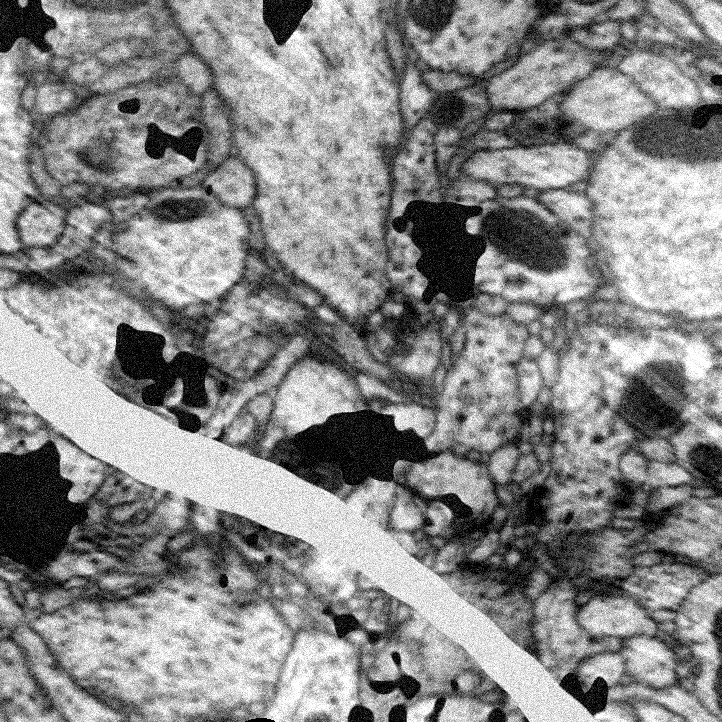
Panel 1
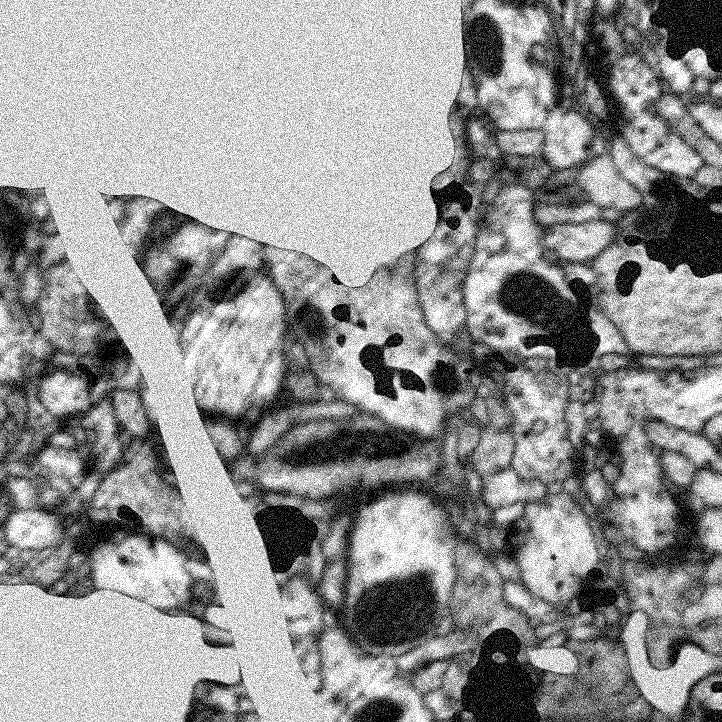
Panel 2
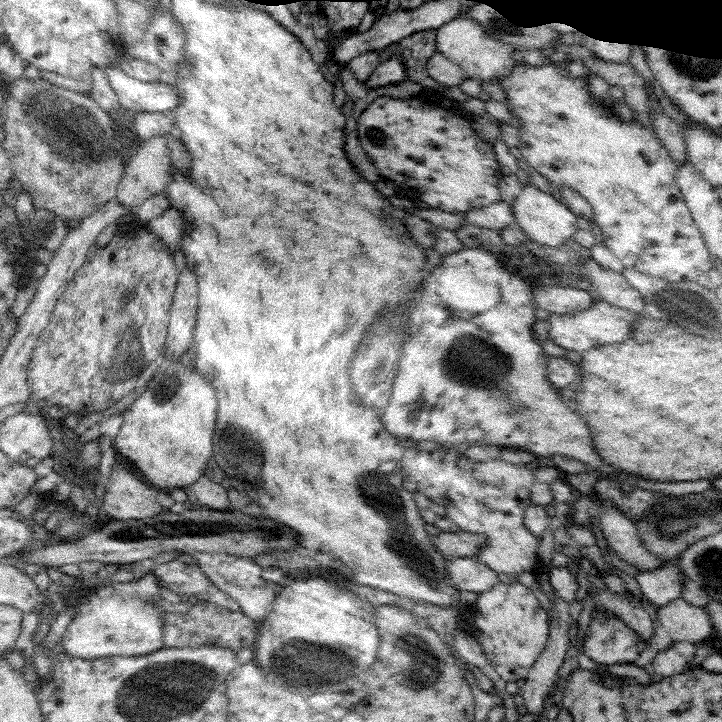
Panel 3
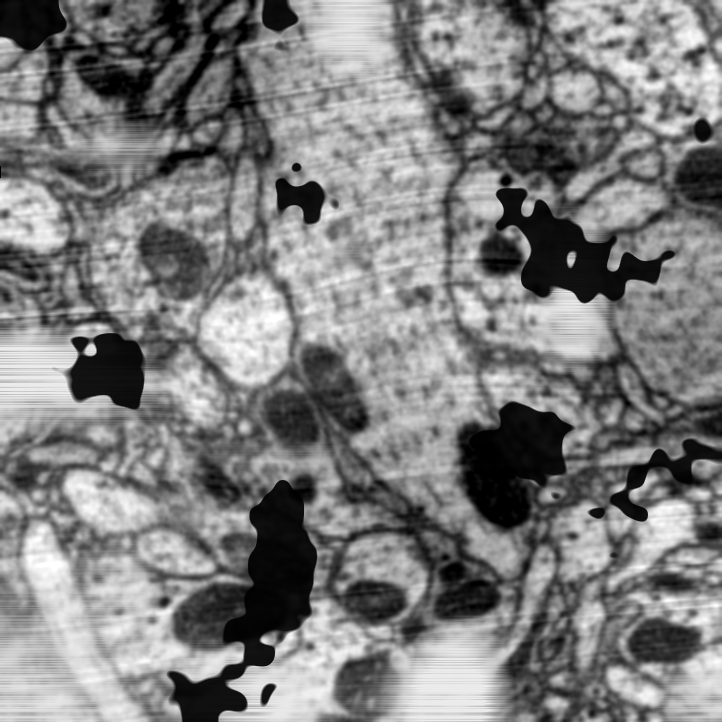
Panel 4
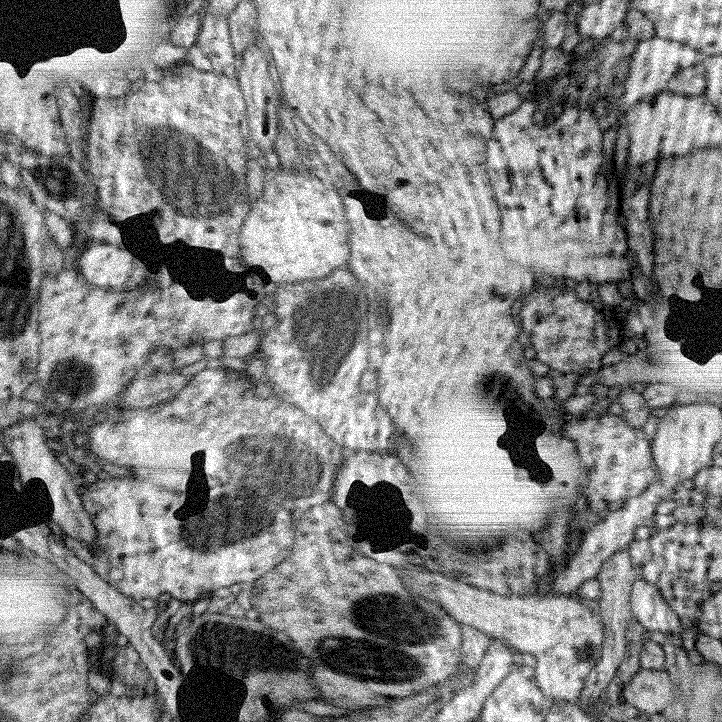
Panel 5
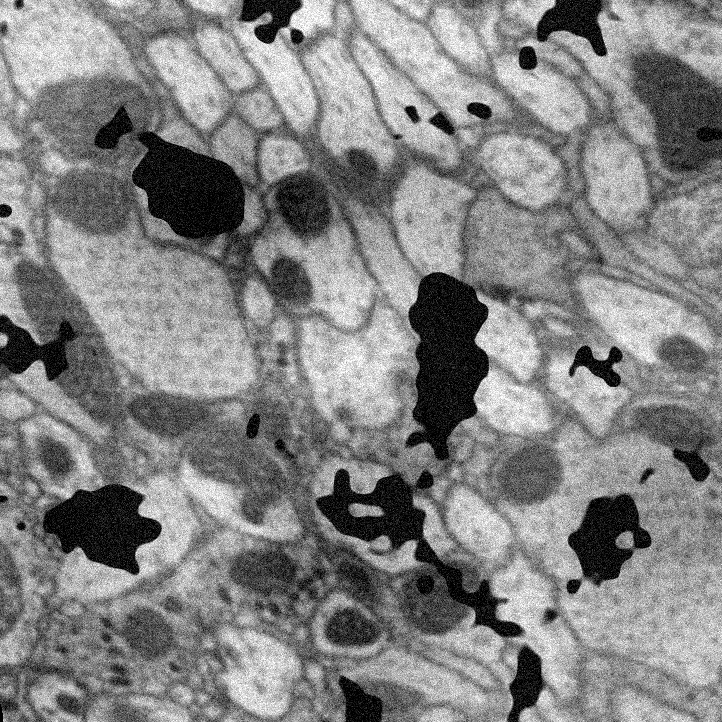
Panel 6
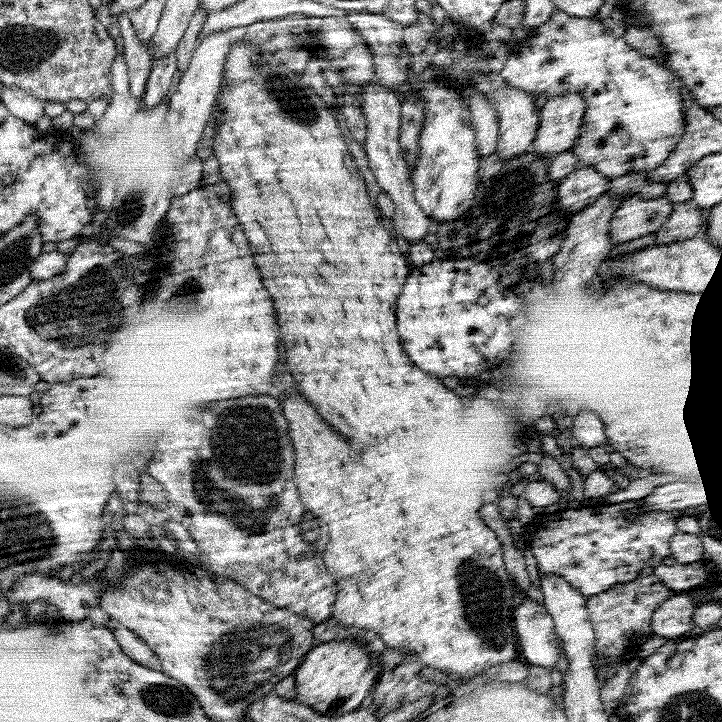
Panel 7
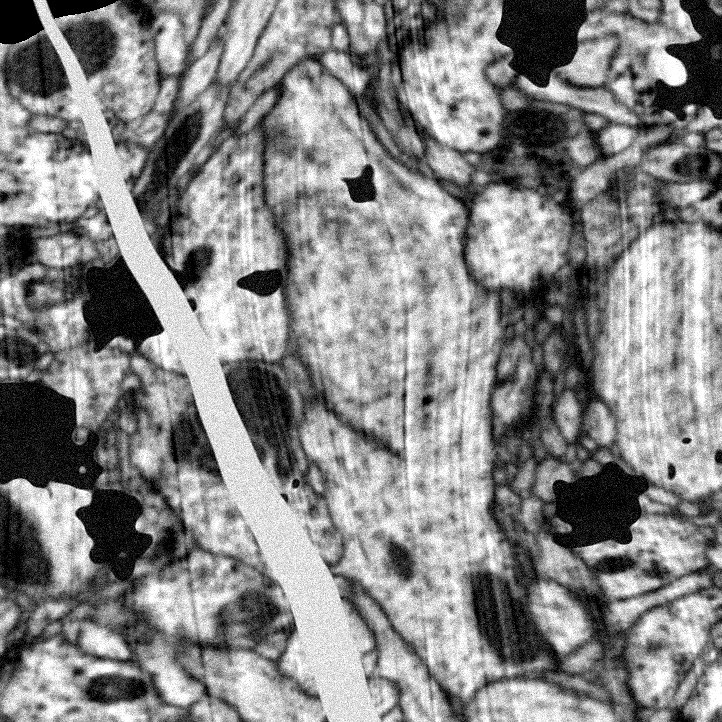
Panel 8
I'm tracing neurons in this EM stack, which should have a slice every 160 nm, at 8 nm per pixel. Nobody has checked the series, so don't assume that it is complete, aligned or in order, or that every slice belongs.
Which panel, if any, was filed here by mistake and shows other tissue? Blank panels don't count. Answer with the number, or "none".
6

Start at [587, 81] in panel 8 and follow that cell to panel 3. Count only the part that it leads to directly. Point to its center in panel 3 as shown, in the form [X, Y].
[542, 219]

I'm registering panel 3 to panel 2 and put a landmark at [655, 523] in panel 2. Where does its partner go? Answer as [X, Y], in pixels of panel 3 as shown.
[614, 645]

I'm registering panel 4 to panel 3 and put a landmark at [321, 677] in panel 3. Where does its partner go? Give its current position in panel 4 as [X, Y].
[385, 604]

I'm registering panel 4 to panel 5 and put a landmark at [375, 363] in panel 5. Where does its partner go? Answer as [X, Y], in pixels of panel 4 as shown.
[358, 459]

